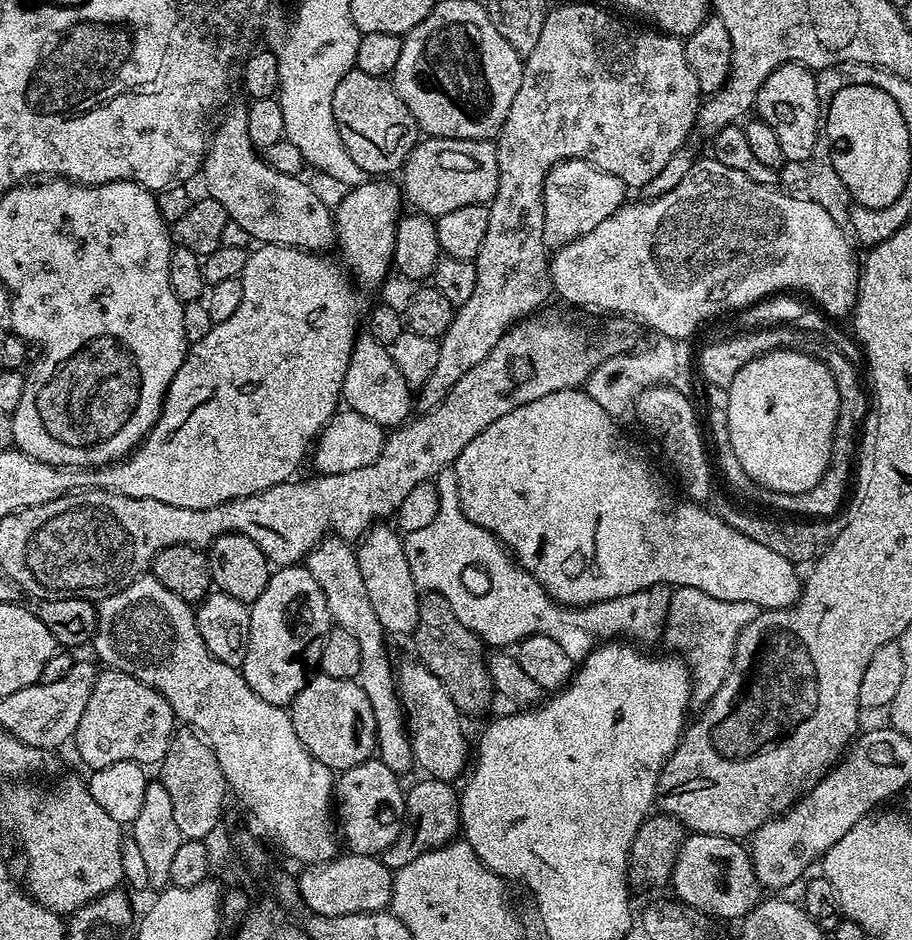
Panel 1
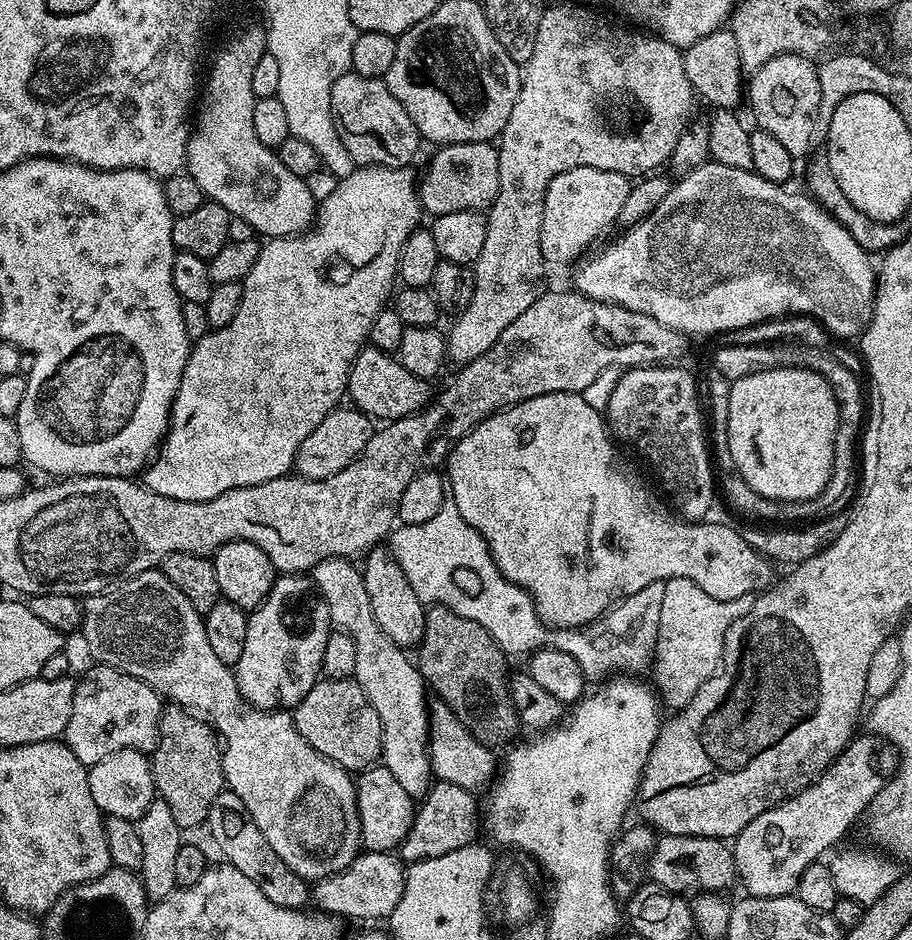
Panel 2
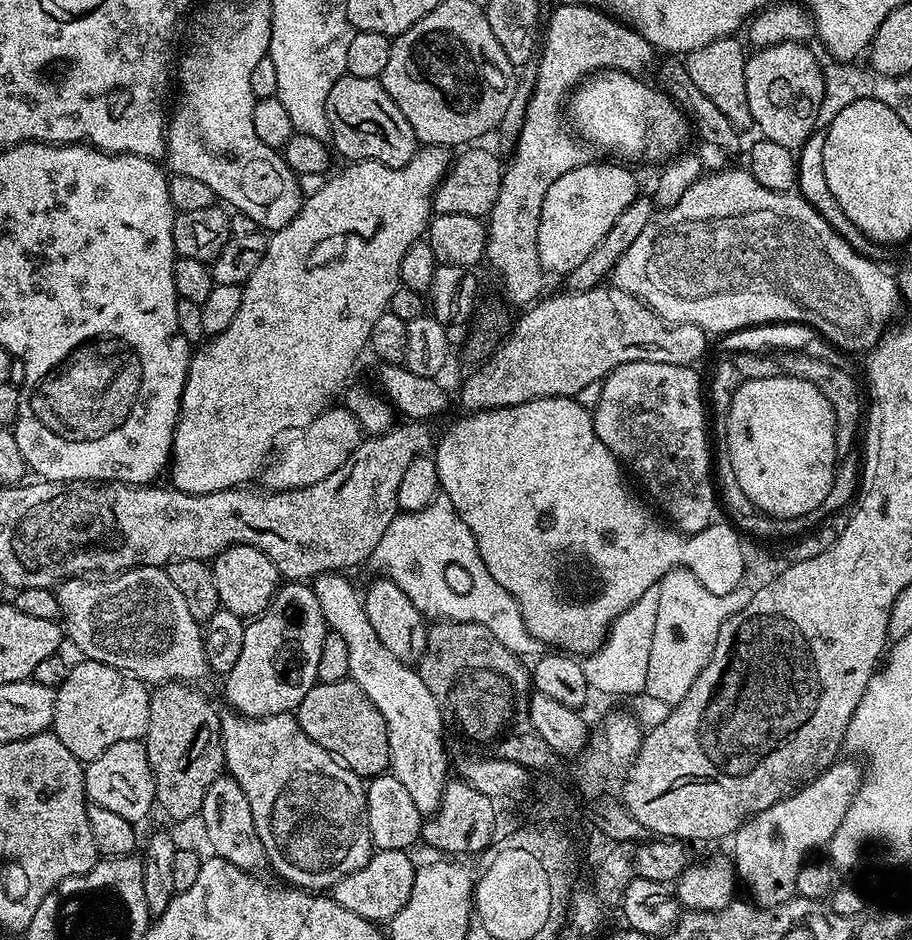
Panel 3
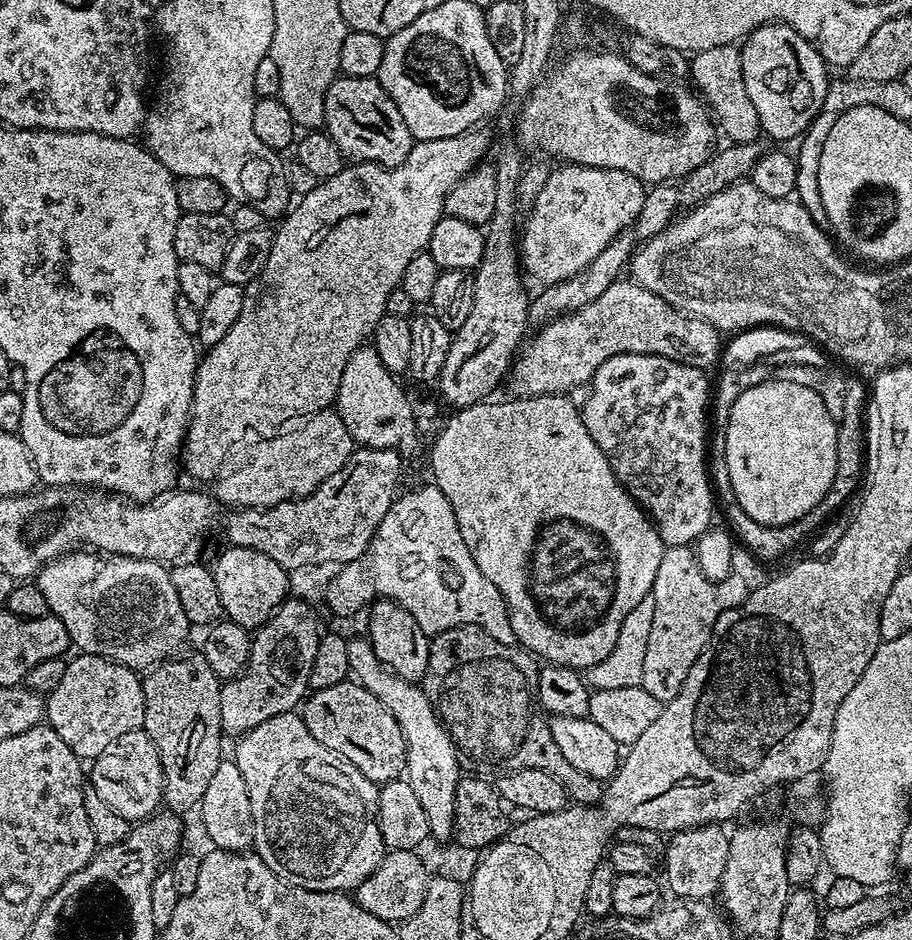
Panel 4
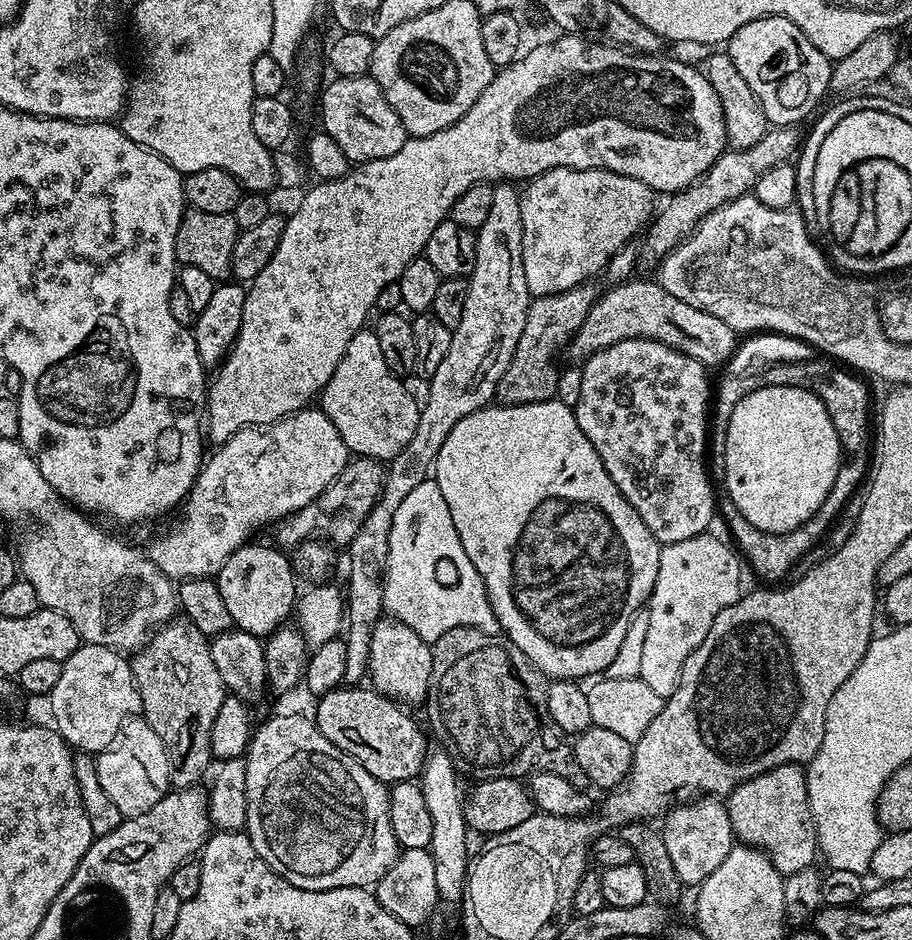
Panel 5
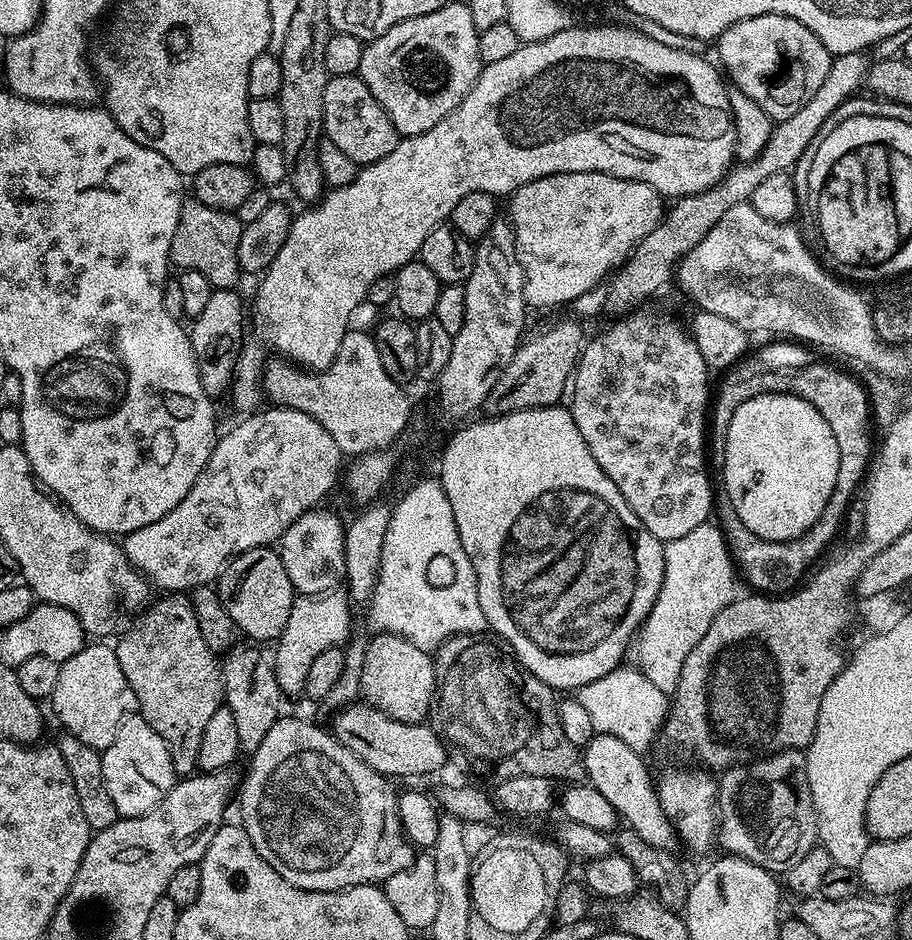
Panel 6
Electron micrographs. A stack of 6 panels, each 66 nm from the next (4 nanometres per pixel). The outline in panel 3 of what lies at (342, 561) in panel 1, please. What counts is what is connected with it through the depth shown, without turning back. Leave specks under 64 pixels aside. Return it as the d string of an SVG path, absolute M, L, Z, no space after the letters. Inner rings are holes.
M324 572L315 577L316 597L322 606L324 621L327 622L331 631L342 634L350 653L348 675L367 694L370 702L374 702L374 706L386 722L392 754L391 775L396 776L398 782L402 782L402 786L406 786L410 798L414 798L414 806L418 806L421 816L427 818L439 810L444 788L450 779L450 773L448 773L448 768L450 772L450 760L448 764L448 752L444 749L445 713L436 700L436 696L430 690L430 686L426 686L426 682L422 682L419 671L413 665L404 664L398 658L394 658L394 654L390 654L390 650L386 650L386 645L378 638L370 618L366 618L366 606L361 589L356 589L344 576L347 575L340 572Z

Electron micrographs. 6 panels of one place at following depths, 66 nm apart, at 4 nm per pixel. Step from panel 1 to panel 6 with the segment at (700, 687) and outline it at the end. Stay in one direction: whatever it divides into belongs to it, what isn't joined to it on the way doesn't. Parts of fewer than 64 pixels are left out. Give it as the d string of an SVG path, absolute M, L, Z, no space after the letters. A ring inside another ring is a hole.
M712 522L695 527L682 538L665 543L663 584L659 588L658 598L655 599L650 614L641 625L636 647L638 646L639 670L666 695L675 693L681 678L681 668L690 651L702 640L703 634L706 634L714 618L735 599L735 588L730 580L730 571L734 568L735 563L725 542L724 533L715 530Z

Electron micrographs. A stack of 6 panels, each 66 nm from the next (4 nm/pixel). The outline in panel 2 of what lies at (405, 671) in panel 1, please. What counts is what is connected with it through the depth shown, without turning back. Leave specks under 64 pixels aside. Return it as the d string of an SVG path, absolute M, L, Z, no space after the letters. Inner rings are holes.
M439 698L431 701L428 709L428 757L432 763L432 774L436 780L454 782L462 790L476 794L493 783L498 772L498 760L489 745L483 744L472 735L469 728L458 718L454 710Z

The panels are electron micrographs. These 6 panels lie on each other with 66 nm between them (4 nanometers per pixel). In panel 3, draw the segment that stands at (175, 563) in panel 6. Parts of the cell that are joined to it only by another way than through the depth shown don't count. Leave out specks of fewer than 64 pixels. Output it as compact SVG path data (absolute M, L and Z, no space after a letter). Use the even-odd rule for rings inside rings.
M330 406L318 418L314 418L314 422L291 433L279 445L275 453L276 461L274 456L262 472L262 480L268 483L265 485L269 489L285 492L295 488L314 486L314 482L322 482L322 478L330 478L330 474L334 474L334 470L338 470L338 466L342 466L346 458L354 454L354 450L362 439L361 424L347 406L336 407Z

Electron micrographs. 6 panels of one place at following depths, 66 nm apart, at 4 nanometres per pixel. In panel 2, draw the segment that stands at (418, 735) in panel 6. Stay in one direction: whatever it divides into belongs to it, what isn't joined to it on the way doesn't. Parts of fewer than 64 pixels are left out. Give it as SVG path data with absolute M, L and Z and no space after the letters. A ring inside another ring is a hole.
M321 679L310 694L296 704L294 719L298 734L302 734L302 738L306 738L306 742L318 750L318 754L339 764L341 768L363 770L373 767L381 759L382 722L355 679Z

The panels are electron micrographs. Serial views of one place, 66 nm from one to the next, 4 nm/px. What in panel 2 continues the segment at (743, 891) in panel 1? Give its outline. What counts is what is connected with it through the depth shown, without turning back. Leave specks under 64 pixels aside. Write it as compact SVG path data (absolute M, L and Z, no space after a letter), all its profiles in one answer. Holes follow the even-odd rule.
M661 835L648 860L647 879L677 894L699 894L702 892L723 893L737 883L736 857L733 849L725 841L705 836Z

